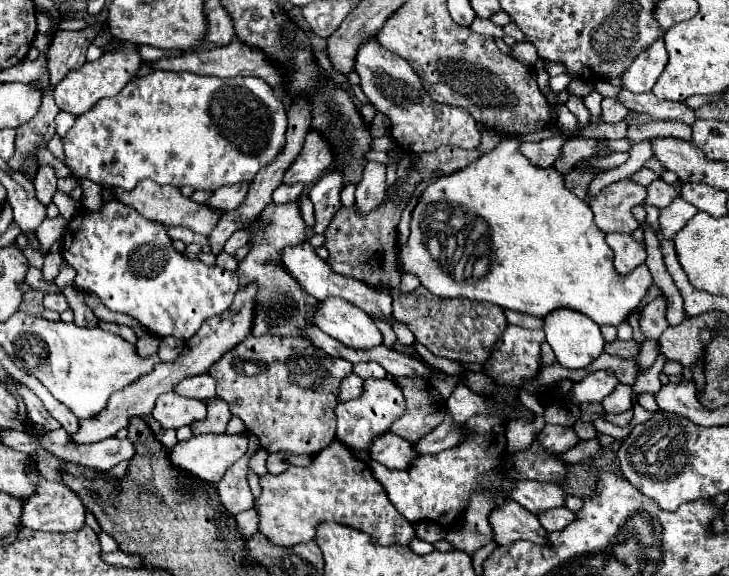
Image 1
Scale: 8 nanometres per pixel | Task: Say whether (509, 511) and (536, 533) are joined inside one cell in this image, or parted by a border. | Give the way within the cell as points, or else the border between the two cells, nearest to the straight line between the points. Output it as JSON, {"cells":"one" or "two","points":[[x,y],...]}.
{"cells":"one","points":[[518,525],[530,534]]}

